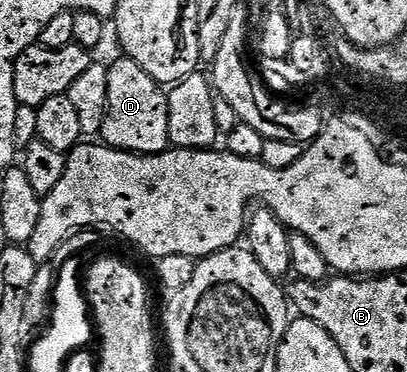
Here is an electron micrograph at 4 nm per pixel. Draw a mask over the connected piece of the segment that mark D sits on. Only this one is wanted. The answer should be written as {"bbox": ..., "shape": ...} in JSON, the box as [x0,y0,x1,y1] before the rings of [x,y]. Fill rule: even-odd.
{"bbox":[99,56,170,154],"shape":[[[121,56],[118,62],[108,63],[107,76],[107,116],[103,120],[99,138],[104,145],[112,146],[115,150],[125,150],[128,154],[161,154],[170,149],[169,140],[169,95],[163,89],[162,83],[147,76],[135,60]]]}

